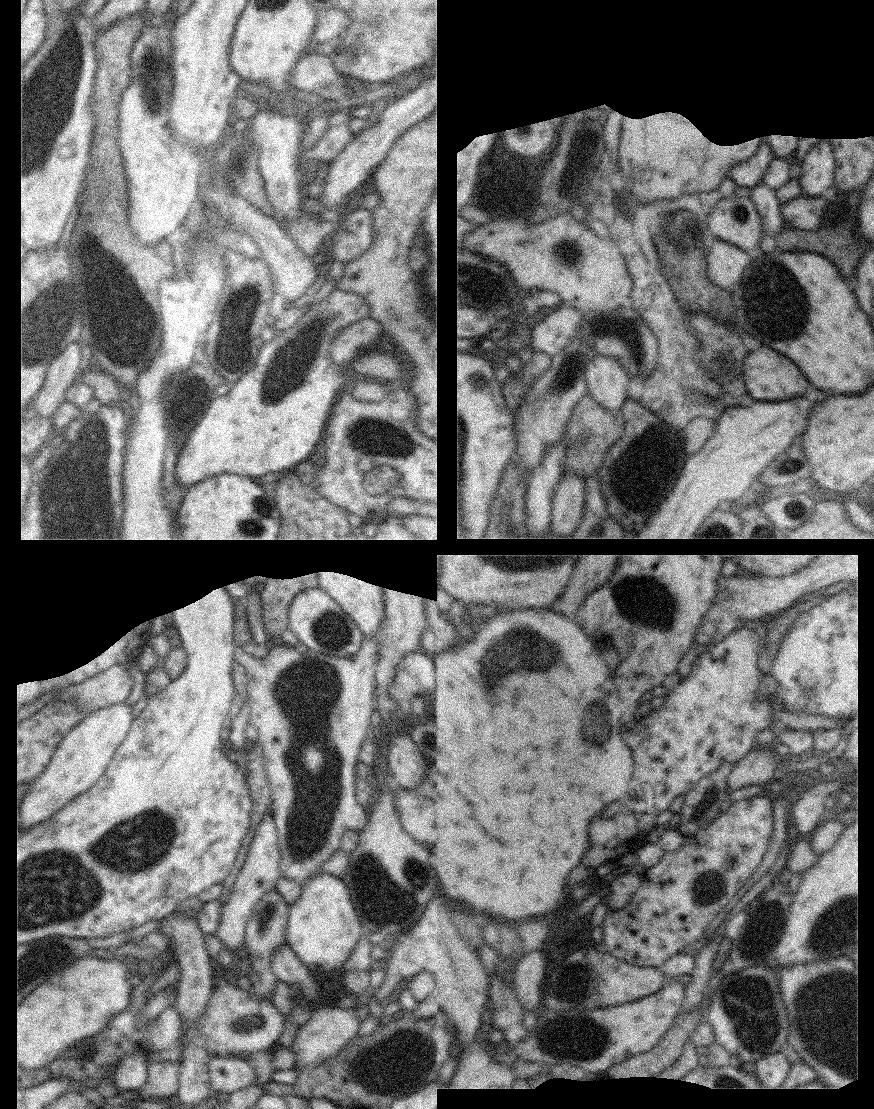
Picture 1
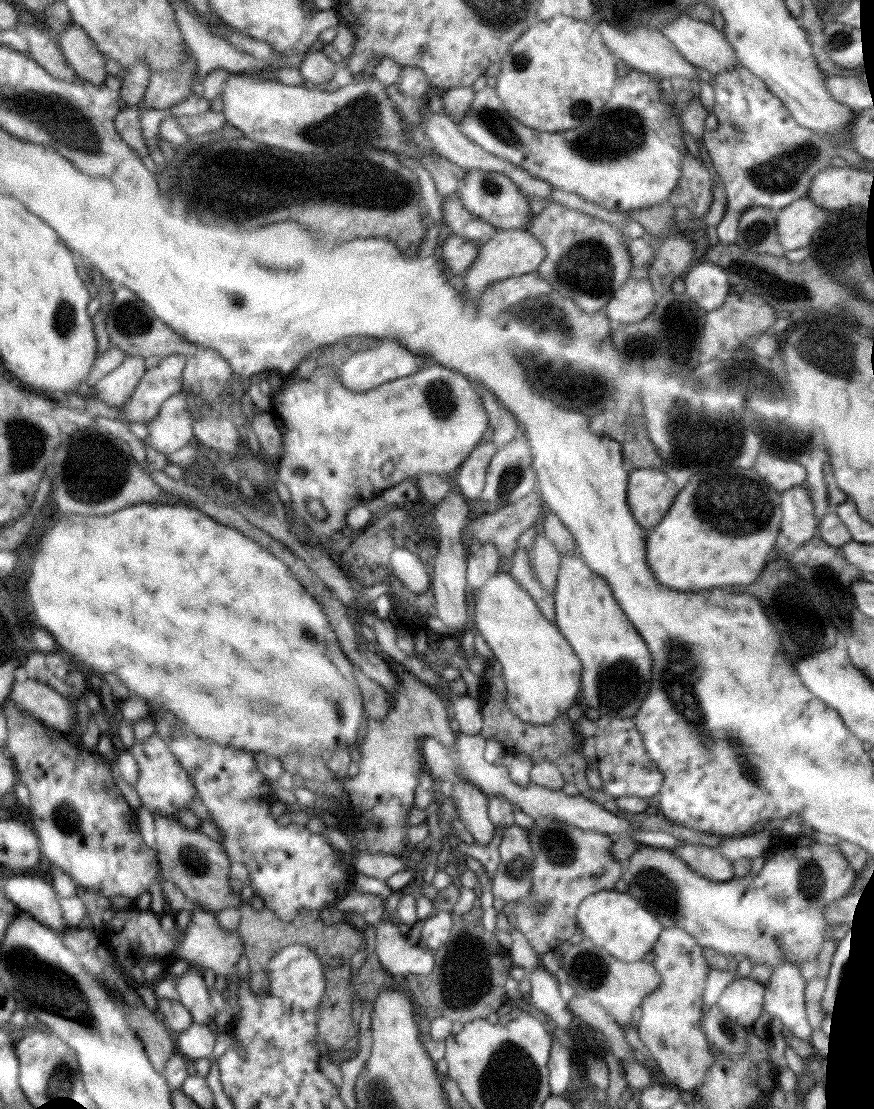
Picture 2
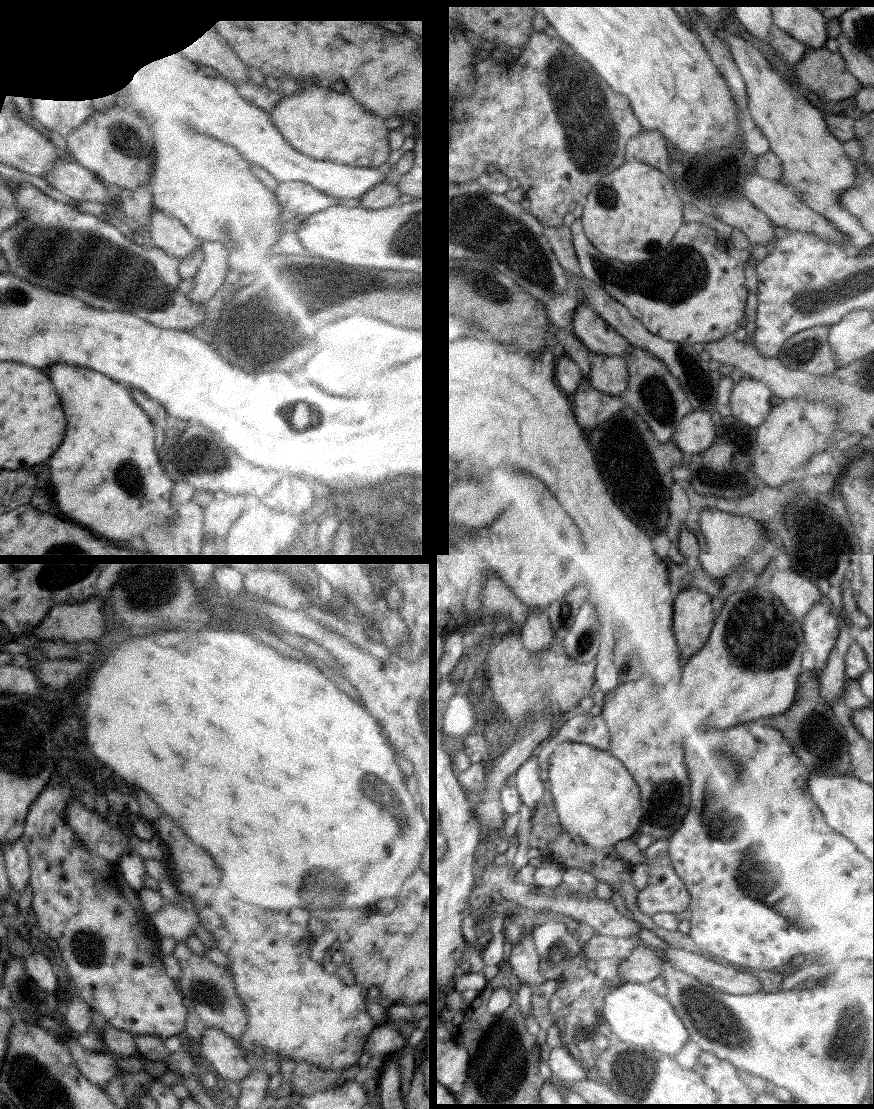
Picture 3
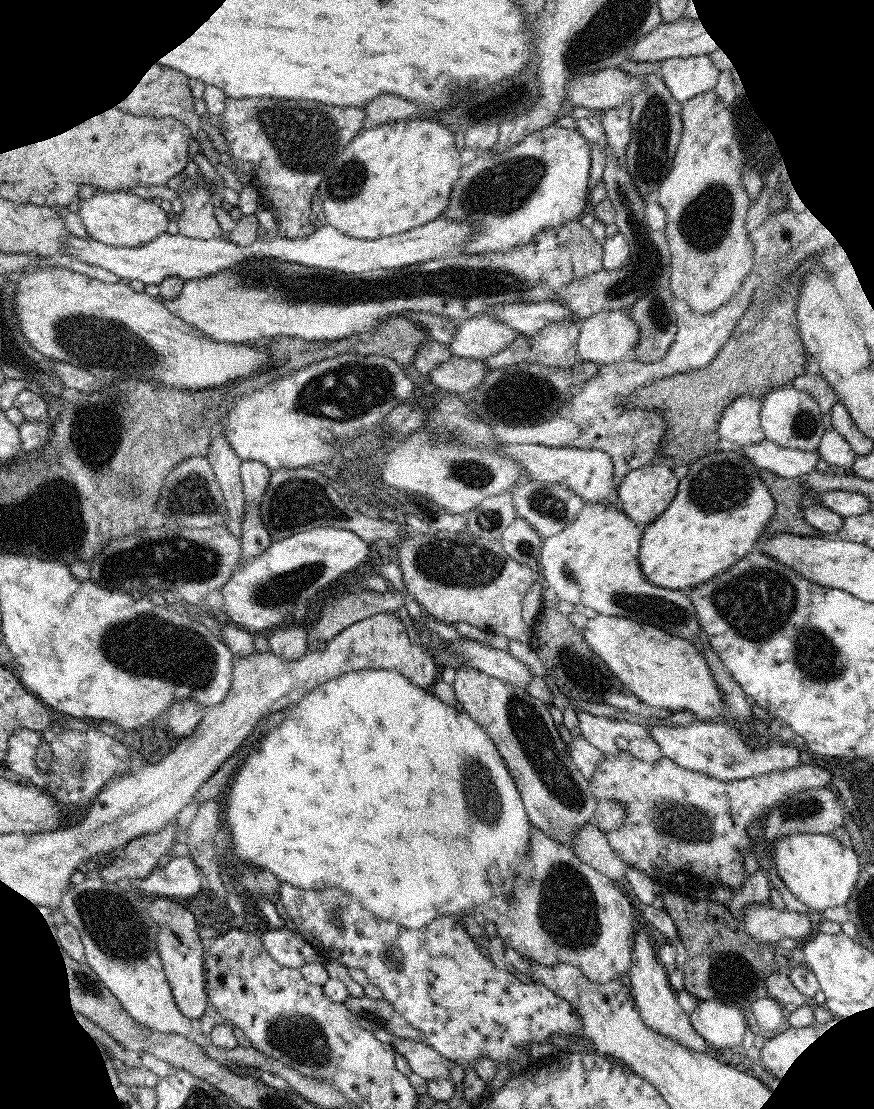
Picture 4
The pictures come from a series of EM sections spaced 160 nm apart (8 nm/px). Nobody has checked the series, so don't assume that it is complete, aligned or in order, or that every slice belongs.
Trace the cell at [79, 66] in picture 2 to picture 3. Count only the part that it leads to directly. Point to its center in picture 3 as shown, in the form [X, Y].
[168, 234]

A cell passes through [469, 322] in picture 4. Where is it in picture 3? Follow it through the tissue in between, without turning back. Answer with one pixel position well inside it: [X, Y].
[612, 375]

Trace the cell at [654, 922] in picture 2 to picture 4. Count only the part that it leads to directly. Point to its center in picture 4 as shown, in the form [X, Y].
[820, 871]

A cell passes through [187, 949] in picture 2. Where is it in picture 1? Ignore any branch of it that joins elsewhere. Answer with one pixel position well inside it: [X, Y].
[759, 766]

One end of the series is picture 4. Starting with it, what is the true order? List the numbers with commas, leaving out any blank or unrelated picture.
4, 1, 3, 2

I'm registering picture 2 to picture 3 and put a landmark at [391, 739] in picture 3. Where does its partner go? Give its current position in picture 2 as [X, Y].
[318, 582]

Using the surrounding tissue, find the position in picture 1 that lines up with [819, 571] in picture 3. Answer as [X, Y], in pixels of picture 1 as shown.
[702, 231]

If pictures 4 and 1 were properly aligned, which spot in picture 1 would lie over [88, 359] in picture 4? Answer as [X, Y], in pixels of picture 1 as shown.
[70, 324]

